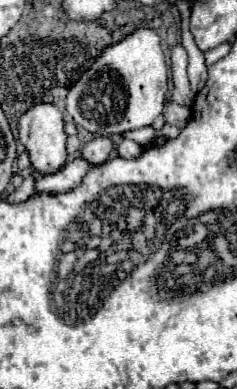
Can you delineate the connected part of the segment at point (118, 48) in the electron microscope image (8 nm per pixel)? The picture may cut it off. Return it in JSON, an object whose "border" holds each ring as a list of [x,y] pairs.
{"border":[[[138,26],[120,42],[106,46],[96,62],[80,76],[66,96],[66,112],[74,122],[96,136],[122,134],[150,126],[164,110],[168,90],[168,66],[154,28]]]}

